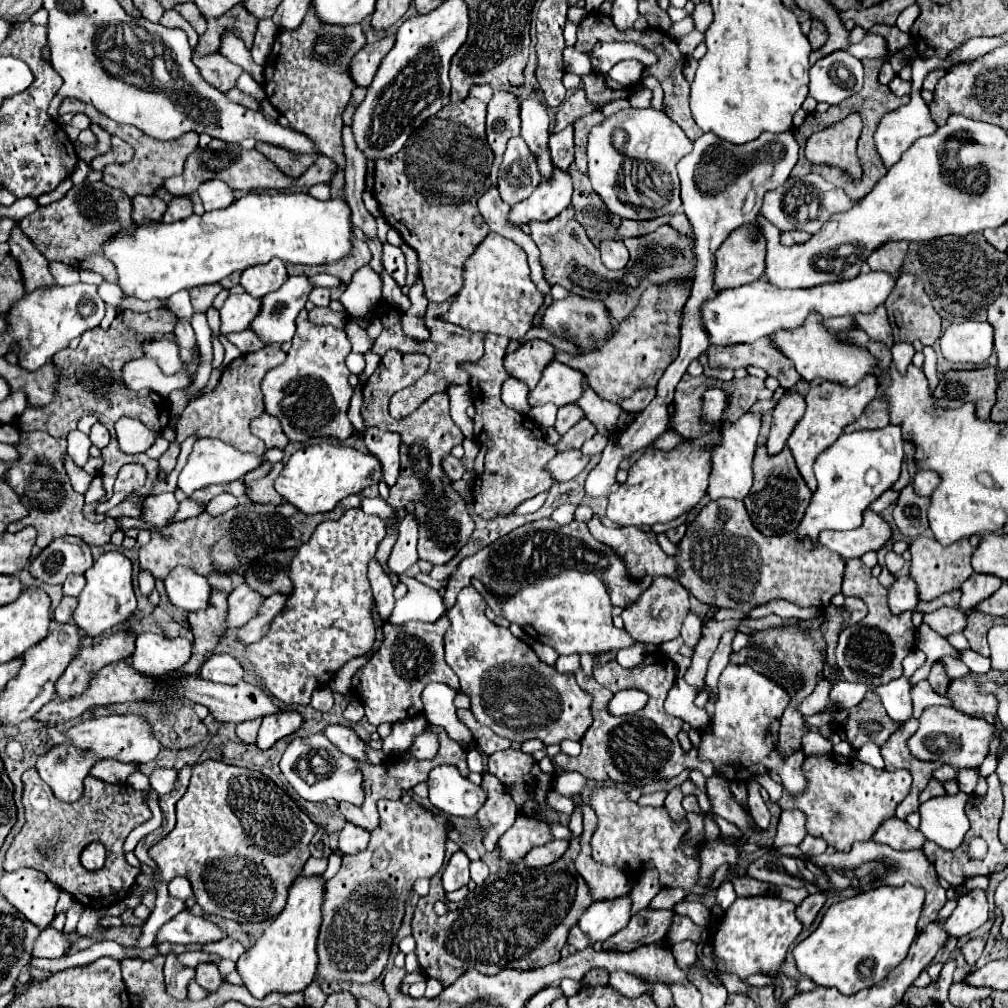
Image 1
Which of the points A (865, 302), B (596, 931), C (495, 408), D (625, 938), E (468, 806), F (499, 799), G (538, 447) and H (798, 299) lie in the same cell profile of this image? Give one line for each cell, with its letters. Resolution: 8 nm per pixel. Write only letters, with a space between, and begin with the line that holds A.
A H
B
C G
D
E
F

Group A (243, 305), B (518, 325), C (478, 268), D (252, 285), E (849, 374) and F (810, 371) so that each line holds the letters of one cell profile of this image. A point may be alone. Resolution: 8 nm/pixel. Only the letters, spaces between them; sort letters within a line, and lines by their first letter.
A
B C
D
E F

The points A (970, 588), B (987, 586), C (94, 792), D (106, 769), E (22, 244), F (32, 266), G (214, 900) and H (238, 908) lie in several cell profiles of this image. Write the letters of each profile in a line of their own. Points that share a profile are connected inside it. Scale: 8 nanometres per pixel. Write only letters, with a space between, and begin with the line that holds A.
A B
C
D
E F
G H

